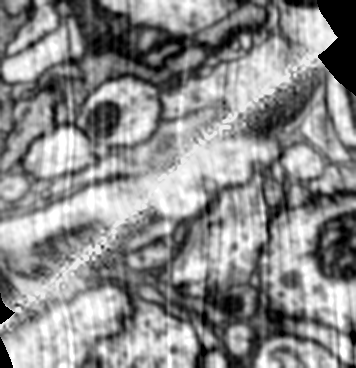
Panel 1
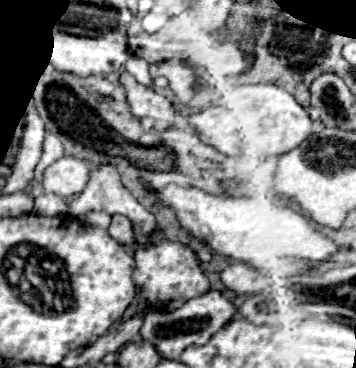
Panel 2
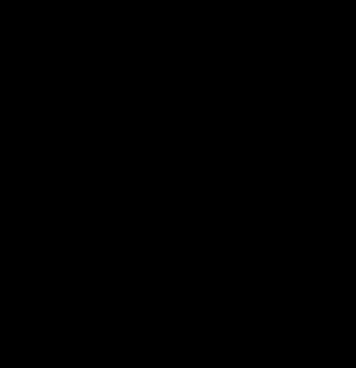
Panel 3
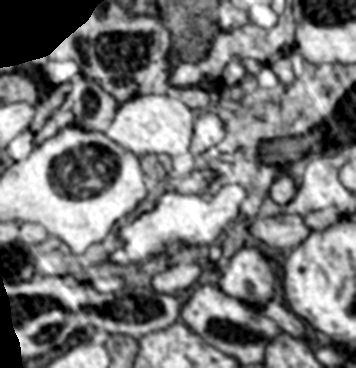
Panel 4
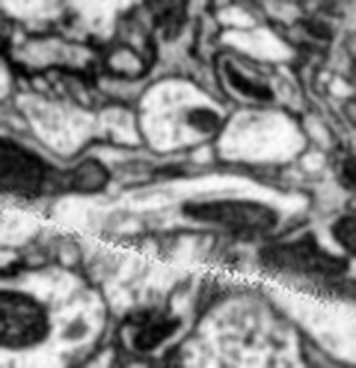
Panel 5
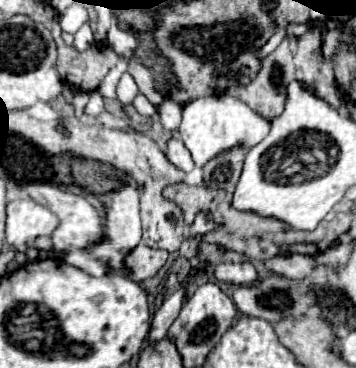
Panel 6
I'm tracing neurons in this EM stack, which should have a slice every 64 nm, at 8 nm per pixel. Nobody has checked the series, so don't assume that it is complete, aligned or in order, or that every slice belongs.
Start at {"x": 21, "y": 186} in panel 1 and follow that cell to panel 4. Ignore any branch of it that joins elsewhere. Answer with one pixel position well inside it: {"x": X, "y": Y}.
{"x": 30, "y": 233}

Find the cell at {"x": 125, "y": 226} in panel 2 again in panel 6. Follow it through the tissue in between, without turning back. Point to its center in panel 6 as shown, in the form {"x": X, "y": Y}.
{"x": 145, "y": 264}

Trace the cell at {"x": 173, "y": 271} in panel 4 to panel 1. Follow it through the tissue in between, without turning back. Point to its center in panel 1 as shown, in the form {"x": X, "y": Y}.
{"x": 156, "y": 256}

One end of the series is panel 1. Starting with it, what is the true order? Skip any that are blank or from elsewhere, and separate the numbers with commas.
1, 5, 2, 4, 6

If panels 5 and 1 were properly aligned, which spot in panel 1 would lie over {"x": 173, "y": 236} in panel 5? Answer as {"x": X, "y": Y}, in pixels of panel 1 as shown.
{"x": 159, "y": 240}

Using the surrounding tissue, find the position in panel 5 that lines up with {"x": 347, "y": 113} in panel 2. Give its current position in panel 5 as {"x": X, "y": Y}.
{"x": 249, "y": 79}

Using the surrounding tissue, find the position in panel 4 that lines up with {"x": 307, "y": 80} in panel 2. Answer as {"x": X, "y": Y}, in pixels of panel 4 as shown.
{"x": 107, "y": 95}

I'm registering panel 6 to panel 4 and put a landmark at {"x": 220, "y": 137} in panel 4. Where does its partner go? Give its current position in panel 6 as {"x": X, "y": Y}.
{"x": 164, "y": 156}

